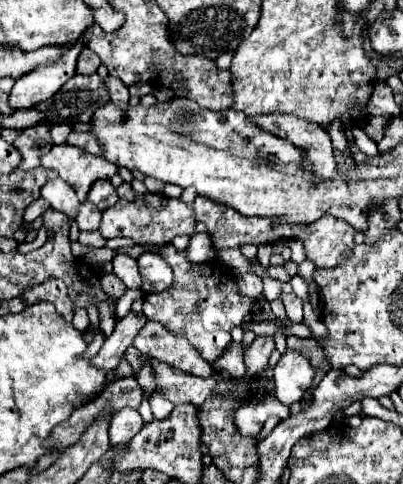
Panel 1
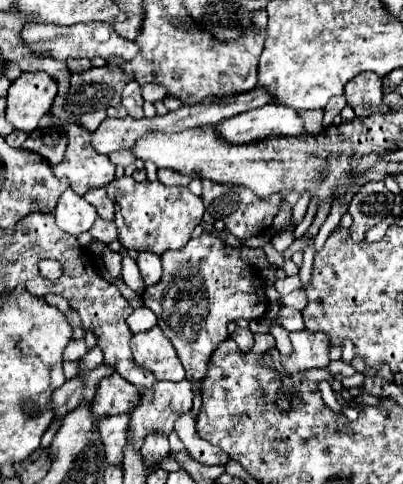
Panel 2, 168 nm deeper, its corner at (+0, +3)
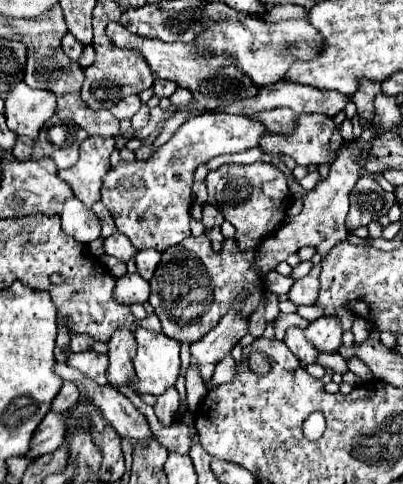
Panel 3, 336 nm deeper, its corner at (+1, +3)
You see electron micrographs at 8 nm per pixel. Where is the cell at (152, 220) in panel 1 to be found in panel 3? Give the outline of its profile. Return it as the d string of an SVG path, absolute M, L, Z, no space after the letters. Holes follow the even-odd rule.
M204 113L190 121L186 121L168 143L164 143L148 161L132 161L124 163L120 161L118 167L110 169L110 173L104 177L102 185L102 203L106 209L110 209L116 227L120 233L124 233L136 251L142 249L156 249L166 251L172 245L182 243L186 237L190 237L190 207L192 207L192 183L194 183L194 171L198 165L206 163L208 159L224 153L242 153L246 149L258 147L258 141L266 135L266 127L250 117L244 115L228 115L228 113Z

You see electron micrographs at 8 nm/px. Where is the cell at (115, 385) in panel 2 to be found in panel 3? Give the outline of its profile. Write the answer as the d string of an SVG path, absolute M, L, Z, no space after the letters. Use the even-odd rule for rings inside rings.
M118 329L108 341L108 383L112 387L130 387L134 383L134 367L132 357L136 351L134 335L128 329Z

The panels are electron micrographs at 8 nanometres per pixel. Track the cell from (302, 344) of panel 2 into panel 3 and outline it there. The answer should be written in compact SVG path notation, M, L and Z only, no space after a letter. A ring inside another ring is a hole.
M320 317L304 329L304 333L320 353L336 353L342 345L342 327L338 317Z

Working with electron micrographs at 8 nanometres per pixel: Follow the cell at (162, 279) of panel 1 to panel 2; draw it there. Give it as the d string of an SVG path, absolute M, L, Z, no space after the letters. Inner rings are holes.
M143 251L137 257L137 265L139 265L141 275L145 279L145 285L155 285L161 279L161 261L159 261L159 255Z

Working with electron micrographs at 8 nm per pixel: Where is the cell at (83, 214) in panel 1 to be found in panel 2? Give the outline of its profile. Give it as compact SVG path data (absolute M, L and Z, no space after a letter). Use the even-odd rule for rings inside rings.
M97 219L93 229L91 229L91 235L101 243L111 243L111 241L117 239L117 225L113 221Z

